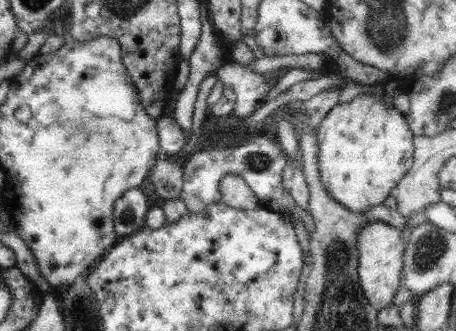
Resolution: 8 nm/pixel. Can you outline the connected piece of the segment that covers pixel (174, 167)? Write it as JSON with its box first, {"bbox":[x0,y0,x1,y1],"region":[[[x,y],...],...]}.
{"bbox":[146,150,183,200],"region":[[[161,150],[157,154],[157,164],[146,176],[158,197],[167,200],[175,200],[180,197],[183,186],[182,164],[176,164],[167,158]]]}

